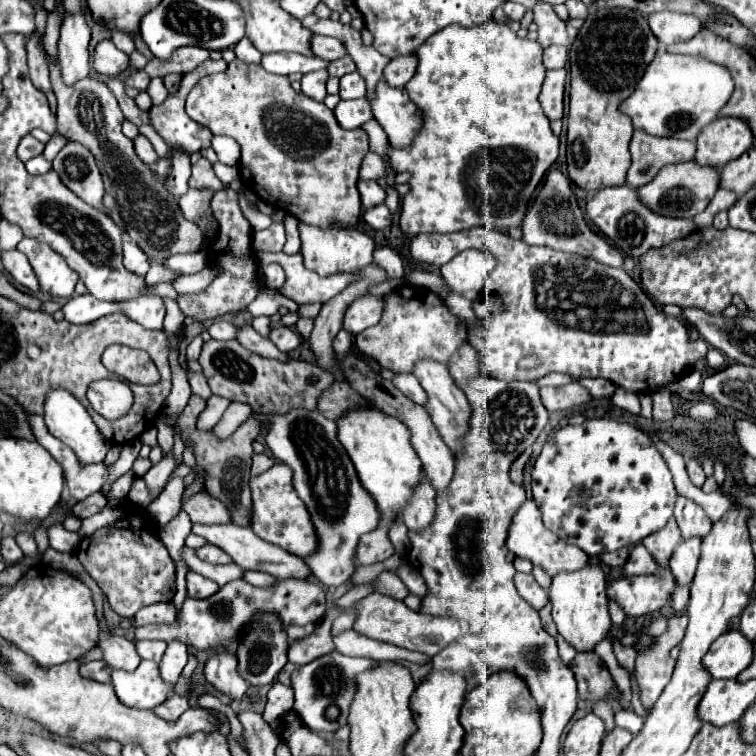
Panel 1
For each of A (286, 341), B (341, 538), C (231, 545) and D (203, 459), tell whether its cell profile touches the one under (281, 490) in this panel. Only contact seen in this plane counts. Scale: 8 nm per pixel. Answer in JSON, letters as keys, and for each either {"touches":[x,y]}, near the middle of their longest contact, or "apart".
{"A":"apart","B":{"touches":[304,505]},"C":{"touches":[274,544]},"D":{"touches":[250,491]}}

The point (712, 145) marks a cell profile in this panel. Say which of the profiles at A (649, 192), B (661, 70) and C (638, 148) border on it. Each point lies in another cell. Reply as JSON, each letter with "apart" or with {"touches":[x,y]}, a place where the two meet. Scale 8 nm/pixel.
{"A":{"touches":[705,165]},"B":{"touches":[705,126]},"C":{"touches":[695,149]}}

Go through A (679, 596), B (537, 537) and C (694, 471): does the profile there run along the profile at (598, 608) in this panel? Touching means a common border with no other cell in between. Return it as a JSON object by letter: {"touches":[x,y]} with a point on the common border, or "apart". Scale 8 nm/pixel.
{"A":"apart","B":{"touches":[572,571]},"C":"apart"}

